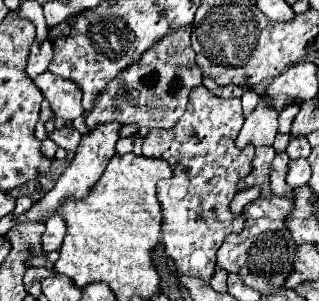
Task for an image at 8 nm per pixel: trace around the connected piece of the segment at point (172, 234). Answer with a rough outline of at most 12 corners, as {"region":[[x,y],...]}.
{"region":[[205,86],[143,156],[157,184],[177,274],[211,280],[243,228],[229,204],[255,148],[235,148],[241,98]]}

